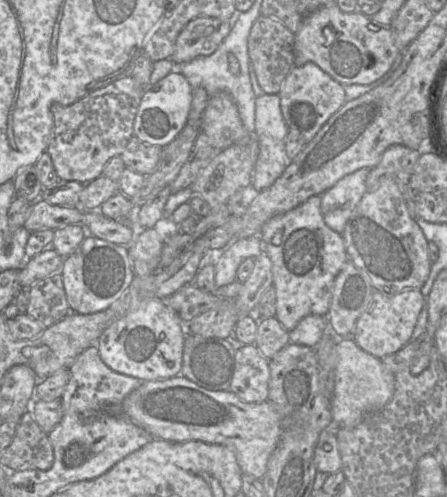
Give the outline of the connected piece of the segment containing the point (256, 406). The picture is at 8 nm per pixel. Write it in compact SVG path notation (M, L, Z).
M181 374L165 380L145 381L109 412L126 417L147 431L154 439L177 443L201 441L225 446L234 453L241 472L257 479L262 479L265 475L268 460L276 449L282 434L282 416L269 401L247 403L230 391L204 389Z

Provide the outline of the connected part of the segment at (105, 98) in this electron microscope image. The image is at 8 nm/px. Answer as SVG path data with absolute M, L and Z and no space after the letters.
M129 76L96 89L71 105L51 105L53 130L46 151L61 180L85 185L102 175L106 163L119 156L133 136L134 120L143 92Z

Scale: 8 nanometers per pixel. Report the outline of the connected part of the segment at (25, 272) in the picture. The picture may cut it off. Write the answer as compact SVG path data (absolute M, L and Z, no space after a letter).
M54 249L43 250L36 256L26 259L19 269L19 283L21 288L30 287L58 271L61 271L64 258Z

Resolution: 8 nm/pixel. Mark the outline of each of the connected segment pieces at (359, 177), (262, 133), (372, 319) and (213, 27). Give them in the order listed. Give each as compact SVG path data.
M361 168L340 179L321 194L321 213L325 224L342 234L347 221L367 192L366 177L371 168Z
M265 93L256 97L255 129L253 135L259 144L259 154L252 175L252 192L260 192L271 186L291 161L285 151L287 134L288 127L281 112L280 96L278 94Z
M407 289L396 294L373 290L366 309L356 322L352 338L363 351L377 358L394 354L410 341L422 307L423 295L418 289Z
M207 16L189 21L177 36L171 60L183 64L212 54L229 34L231 25L232 21Z

